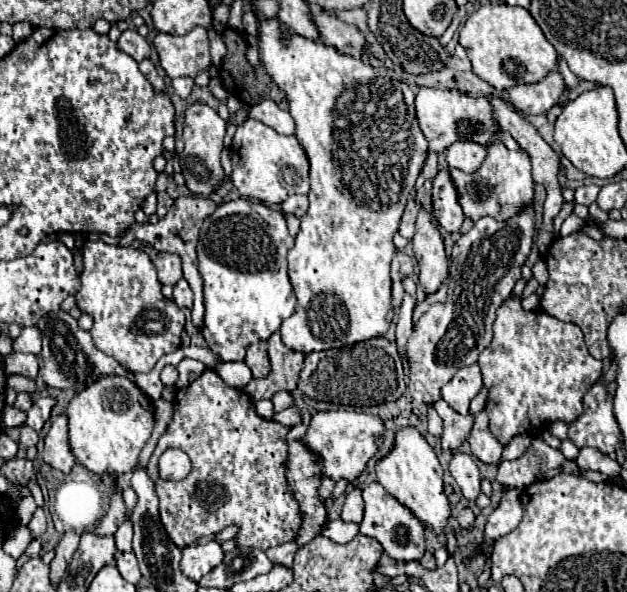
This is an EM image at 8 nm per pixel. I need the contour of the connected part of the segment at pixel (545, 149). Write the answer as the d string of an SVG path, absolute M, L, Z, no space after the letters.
M490 97L490 103L492 103L492 107L494 107L494 117L496 117L496 121L500 123L500 127L502 127L504 131L508 131L508 133L520 143L520 147L530 155L534 181L536 181L536 183L542 183L542 185L546 187L546 191L548 191L548 197L546 197L546 201L544 201L542 223L540 223L538 233L536 233L536 245L538 245L538 249L540 249L540 255L544 255L544 253L548 251L552 239L556 237L556 233L554 233L554 217L560 213L562 203L564 203L562 193L560 193L560 187L558 187L558 171L560 171L558 155L552 151L552 147L538 135L538 131L536 131L524 117L520 117L512 107L508 107L508 103L506 103L504 99L500 99L500 97Z

